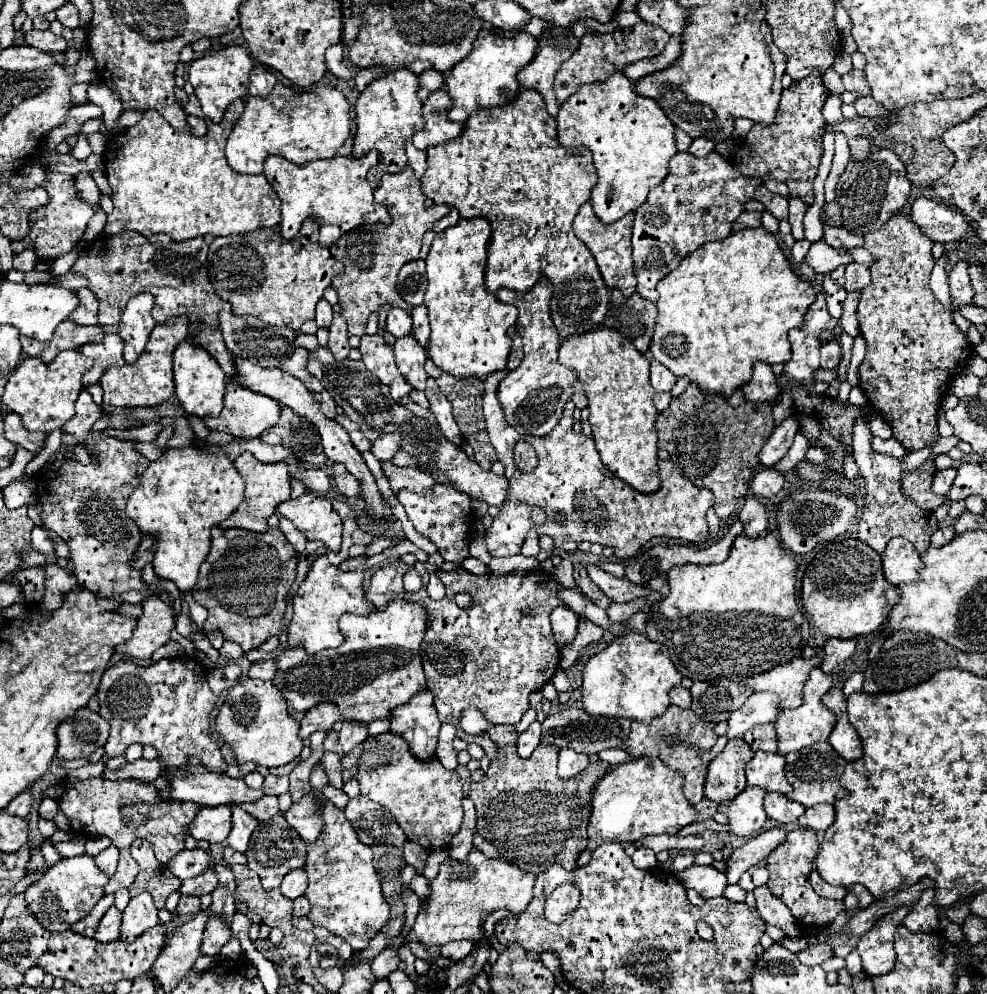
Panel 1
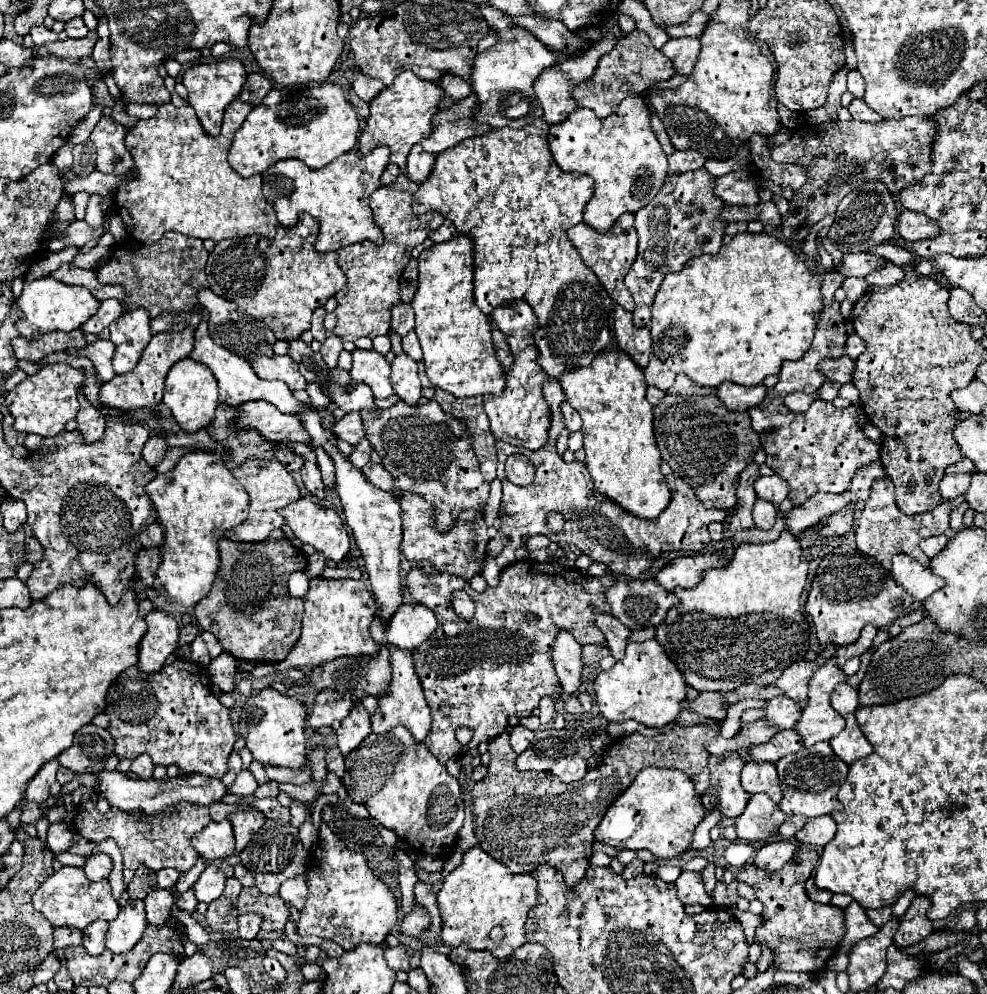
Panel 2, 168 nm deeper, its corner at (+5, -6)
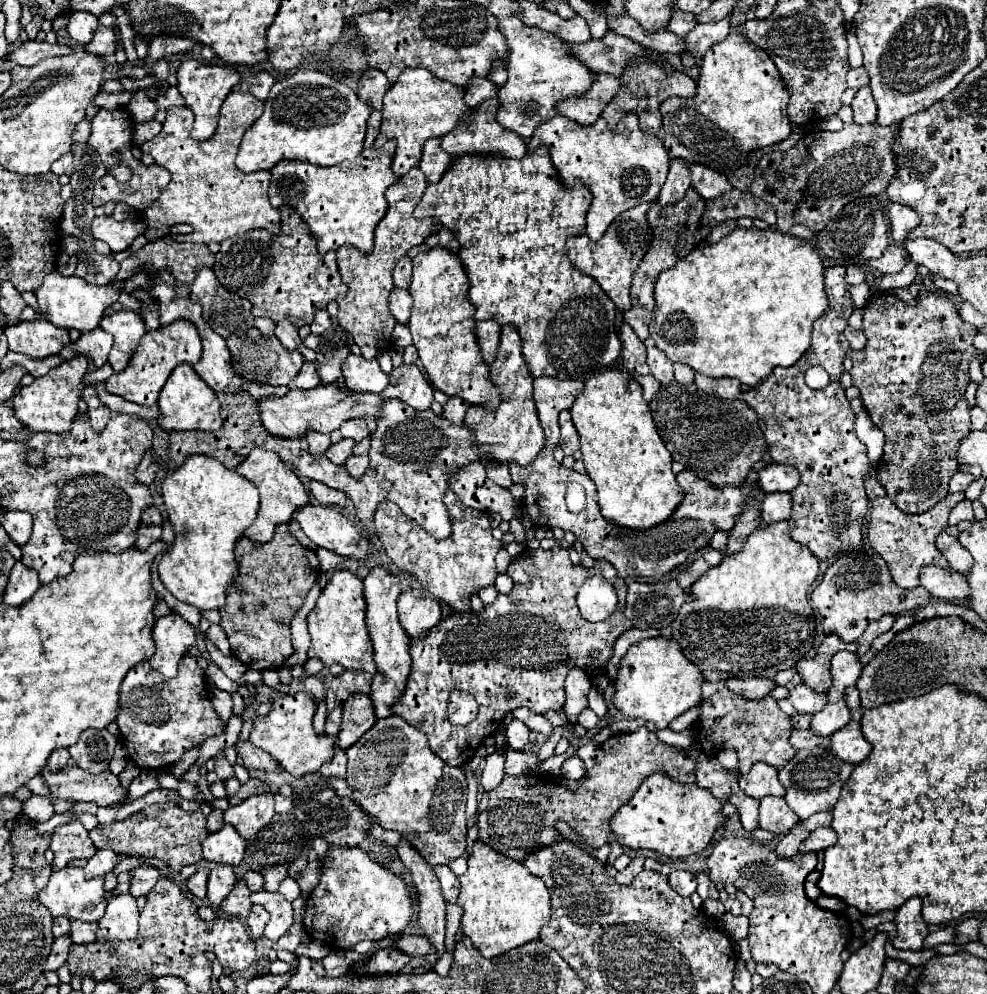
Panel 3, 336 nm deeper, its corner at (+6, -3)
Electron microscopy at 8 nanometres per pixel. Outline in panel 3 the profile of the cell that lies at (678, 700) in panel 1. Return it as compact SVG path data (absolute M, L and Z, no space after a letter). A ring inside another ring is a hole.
M729 678L727 680L727 688L743 698L765 698L775 684L767 678L749 678L749 680L737 680L737 678Z

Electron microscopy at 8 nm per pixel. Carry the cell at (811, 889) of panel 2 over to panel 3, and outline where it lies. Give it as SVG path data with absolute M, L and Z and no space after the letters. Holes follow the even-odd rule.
M814 870L809 874L809 878L805 880L805 892L807 892L807 896L815 902L819 896L821 896L821 890L819 890L819 886L817 886L817 880L821 877L821 872Z

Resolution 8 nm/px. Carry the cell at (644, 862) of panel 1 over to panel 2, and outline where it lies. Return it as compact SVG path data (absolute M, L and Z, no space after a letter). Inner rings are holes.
M634 859L632 863L628 863L628 865L624 867L622 877L624 877L624 879L632 879L632 877L640 875L640 873L642 873L642 869L644 869L644 861L642 861L642 859Z

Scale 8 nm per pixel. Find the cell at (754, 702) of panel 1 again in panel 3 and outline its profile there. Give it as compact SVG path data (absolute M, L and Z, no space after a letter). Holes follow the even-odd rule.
M797 686L789 692L787 700L793 704L793 708L799 712L799 714L815 714L817 710L821 710L827 702L827 696L825 694L817 694L813 692L811 688L807 686Z

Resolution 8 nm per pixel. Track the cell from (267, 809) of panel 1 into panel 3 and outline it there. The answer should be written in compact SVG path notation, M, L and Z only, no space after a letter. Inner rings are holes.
M213 808L211 814L207 816L207 830L209 832L217 832L223 826L223 810Z

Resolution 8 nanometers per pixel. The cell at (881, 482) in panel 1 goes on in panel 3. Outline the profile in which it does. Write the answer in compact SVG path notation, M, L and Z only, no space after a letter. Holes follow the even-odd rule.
M961 492L947 494L941 502L937 502L937 506L933 506L931 510L917 514L917 516L901 512L891 502L889 496L877 496L871 502L871 512L869 512L869 520L867 520L867 544L871 546L871 550L881 554L881 558L887 562L887 566L893 574L893 580L901 588L919 586L919 570L927 564L941 566L941 568L947 566L947 560L935 548L935 536L947 528L947 518L949 518L951 508L955 504L959 504L963 498L965 496Z

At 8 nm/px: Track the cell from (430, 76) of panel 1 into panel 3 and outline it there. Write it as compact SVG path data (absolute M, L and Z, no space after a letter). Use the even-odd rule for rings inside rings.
M473 78L469 80L469 84L465 86L465 104L467 106L477 106L479 102L483 102L485 98L493 98L495 96L497 86L485 78Z

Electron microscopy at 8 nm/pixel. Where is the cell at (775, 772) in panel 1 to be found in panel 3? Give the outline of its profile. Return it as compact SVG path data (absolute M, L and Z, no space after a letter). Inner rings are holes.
M757 762L751 766L749 774L739 776L739 788L751 796L751 798L763 798L763 796L783 796L785 788L781 786L777 778L777 770L767 766L765 762Z

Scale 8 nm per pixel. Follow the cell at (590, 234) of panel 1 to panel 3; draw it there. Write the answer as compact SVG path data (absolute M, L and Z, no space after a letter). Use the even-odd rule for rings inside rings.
M643 202L623 214L619 214L613 224L607 228L601 240L593 242L587 234L579 234L573 238L567 238L567 250L571 262L583 272L593 276L599 286L605 290L605 294L615 302L619 310L629 310L631 300L629 300L629 286L631 286L631 274L639 266L643 254L649 248L649 224L645 220L645 214L649 210L649 202Z

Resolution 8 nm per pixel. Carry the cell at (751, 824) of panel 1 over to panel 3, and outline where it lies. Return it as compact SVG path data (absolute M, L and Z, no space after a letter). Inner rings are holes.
M765 796L759 800L759 828L777 836L787 834L799 822L797 814L787 806L785 798Z

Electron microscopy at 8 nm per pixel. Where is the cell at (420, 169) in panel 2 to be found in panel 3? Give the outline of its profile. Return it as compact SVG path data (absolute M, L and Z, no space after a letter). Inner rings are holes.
M431 138L424 145L419 168L425 174L427 182L433 184L433 182L437 182L443 176L441 172L447 170L447 166L451 164L451 160L453 160L453 156L447 154L441 148L439 139Z

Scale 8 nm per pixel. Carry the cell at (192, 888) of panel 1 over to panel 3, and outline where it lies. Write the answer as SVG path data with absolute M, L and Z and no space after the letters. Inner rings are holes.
M215 866L209 872L209 882L207 882L207 900L211 906L219 906L221 900L231 892L235 886L237 878L231 866Z

